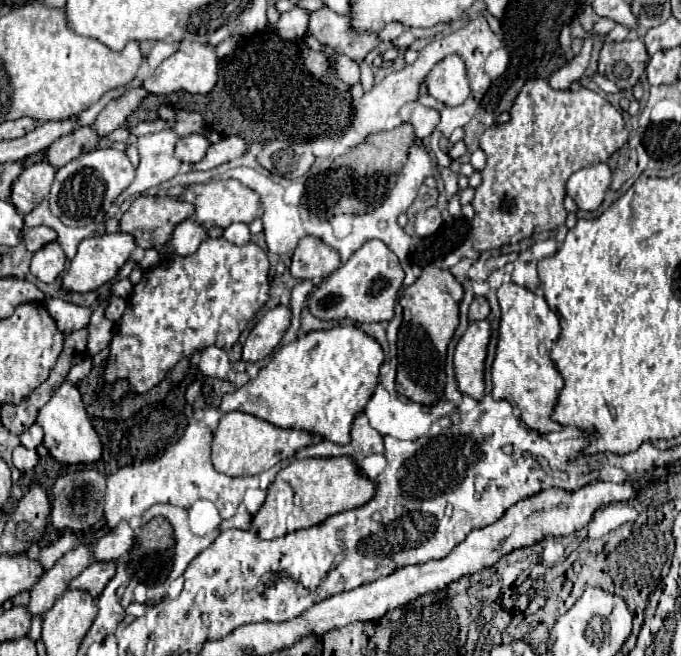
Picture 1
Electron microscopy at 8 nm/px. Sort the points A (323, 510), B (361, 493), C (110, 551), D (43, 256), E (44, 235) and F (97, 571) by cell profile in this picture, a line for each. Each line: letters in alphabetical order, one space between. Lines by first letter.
A B
C
D
E
F

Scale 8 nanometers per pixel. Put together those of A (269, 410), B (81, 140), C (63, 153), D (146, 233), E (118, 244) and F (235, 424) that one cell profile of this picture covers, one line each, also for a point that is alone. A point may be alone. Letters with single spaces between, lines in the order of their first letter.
A
B C
D
E
F

